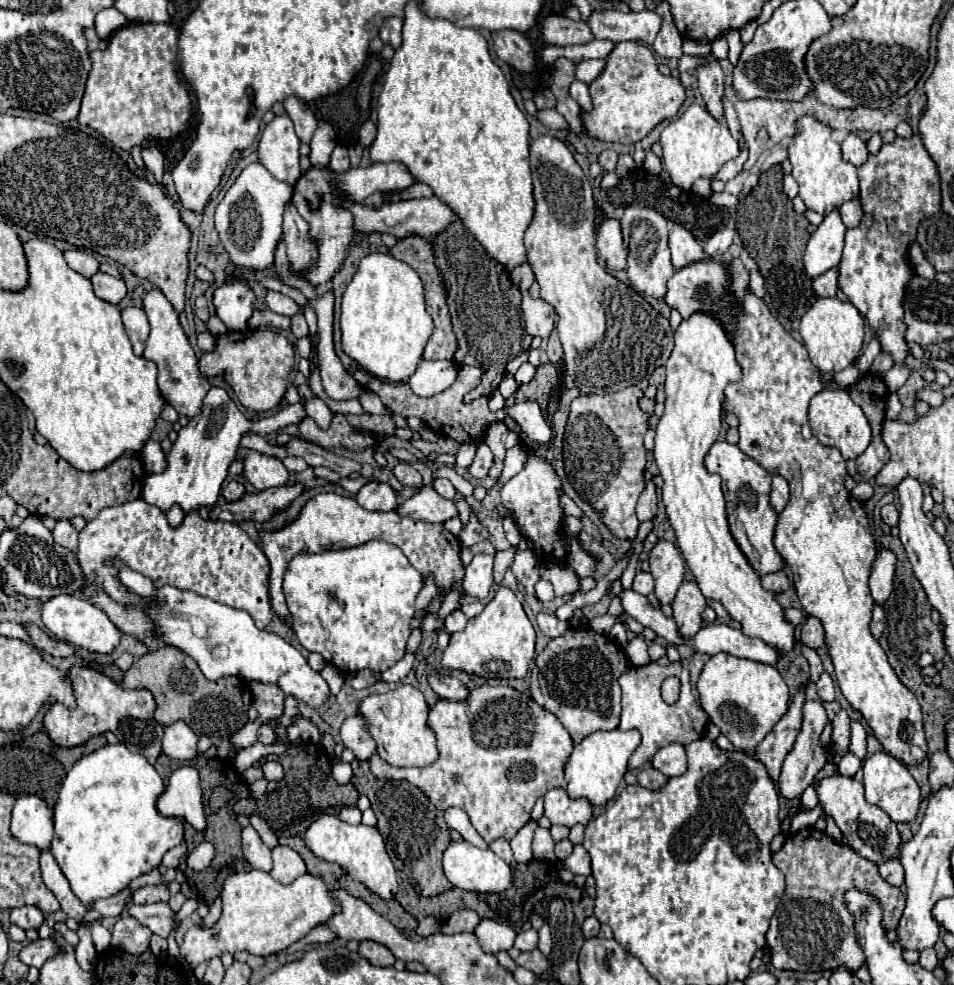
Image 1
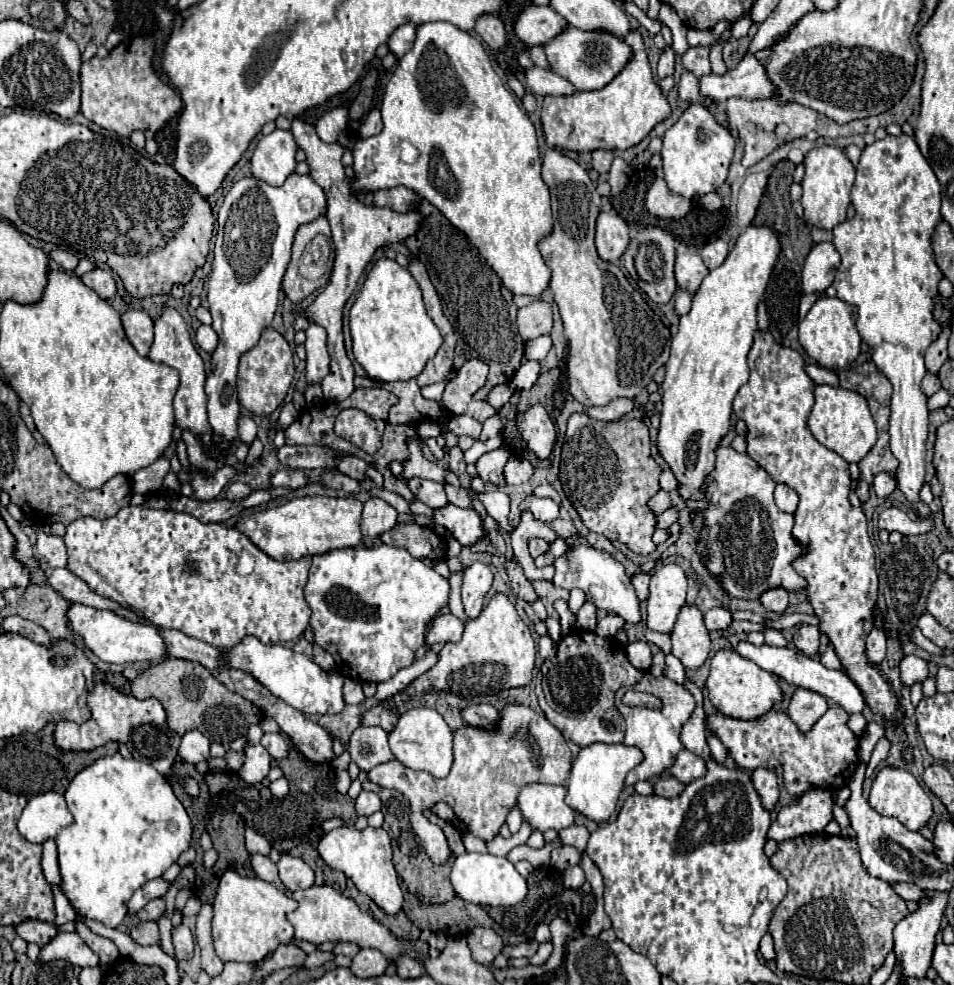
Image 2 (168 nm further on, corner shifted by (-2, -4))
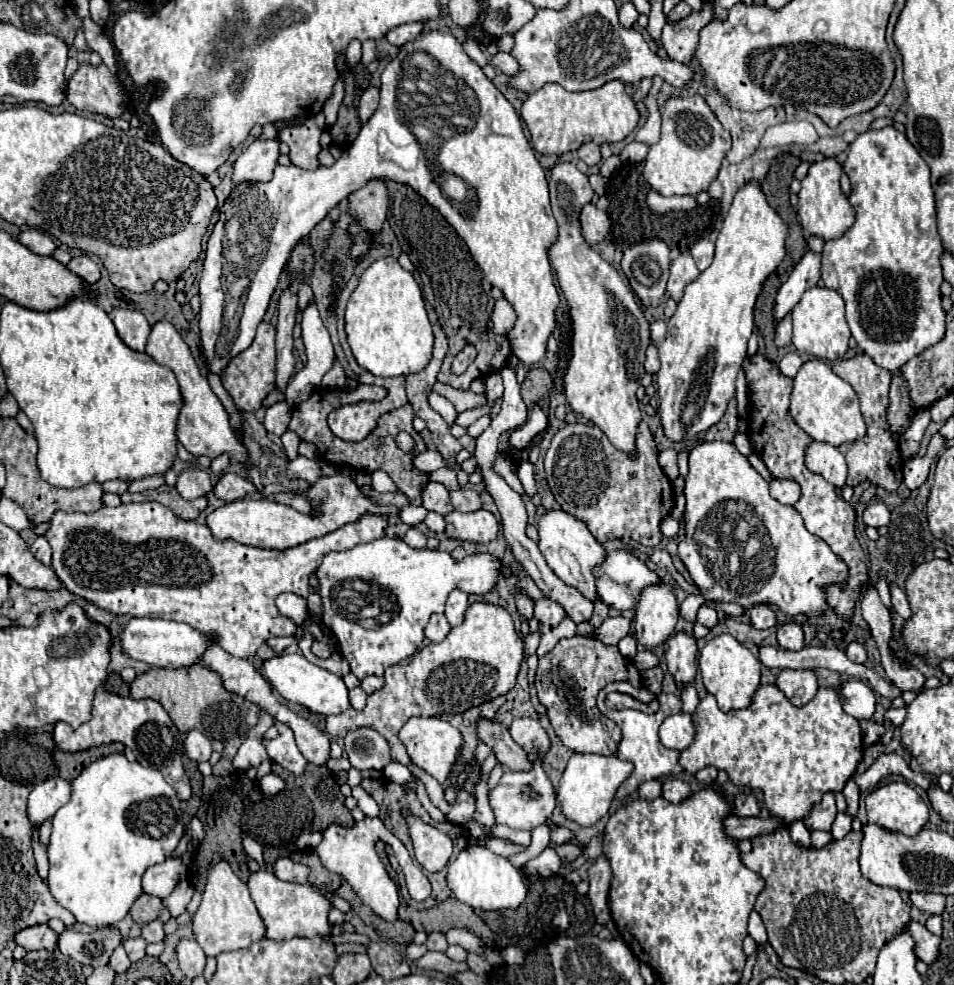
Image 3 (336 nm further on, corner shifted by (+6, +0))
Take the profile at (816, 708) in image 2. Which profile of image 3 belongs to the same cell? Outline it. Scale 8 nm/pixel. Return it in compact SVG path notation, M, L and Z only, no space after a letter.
M783 670L777 678L777 688L791 700L793 706L801 708L817 694L817 678L813 670Z

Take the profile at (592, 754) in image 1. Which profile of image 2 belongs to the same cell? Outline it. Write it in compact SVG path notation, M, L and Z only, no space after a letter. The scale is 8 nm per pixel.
M591 744L581 748L577 760L571 766L567 802L569 806L587 816L593 822L607 822L615 812L619 794L625 784L625 776L643 760L643 752L625 744Z

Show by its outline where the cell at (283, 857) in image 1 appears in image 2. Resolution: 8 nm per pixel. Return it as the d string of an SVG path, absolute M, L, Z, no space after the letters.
M281 854L281 860L277 862L277 868L279 868L281 882L289 890L305 890L305 888L313 886L313 882L315 882L313 870L301 858Z

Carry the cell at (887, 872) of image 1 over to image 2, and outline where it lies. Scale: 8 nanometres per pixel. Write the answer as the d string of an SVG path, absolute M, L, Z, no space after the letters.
M893 884L893 890L903 898L903 900L913 900L913 902L921 902L925 898L923 890L917 888L915 884Z

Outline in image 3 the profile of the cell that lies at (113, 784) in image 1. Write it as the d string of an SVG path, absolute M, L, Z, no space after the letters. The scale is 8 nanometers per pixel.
M109 754L93 764L71 782L71 800L53 816L49 842L49 890L53 898L67 908L79 924L93 928L115 926L125 918L131 904L141 896L141 876L153 866L169 858L183 836L179 798L167 780L155 768L145 768L139 762L129 762L123 754Z

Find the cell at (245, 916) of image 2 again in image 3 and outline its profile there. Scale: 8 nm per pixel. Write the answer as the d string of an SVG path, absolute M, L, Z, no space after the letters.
M225 860L217 862L209 872L203 902L193 916L193 934L207 956L219 956L221 952L249 948L249 944L265 938L265 922L253 904L247 884L235 876Z

